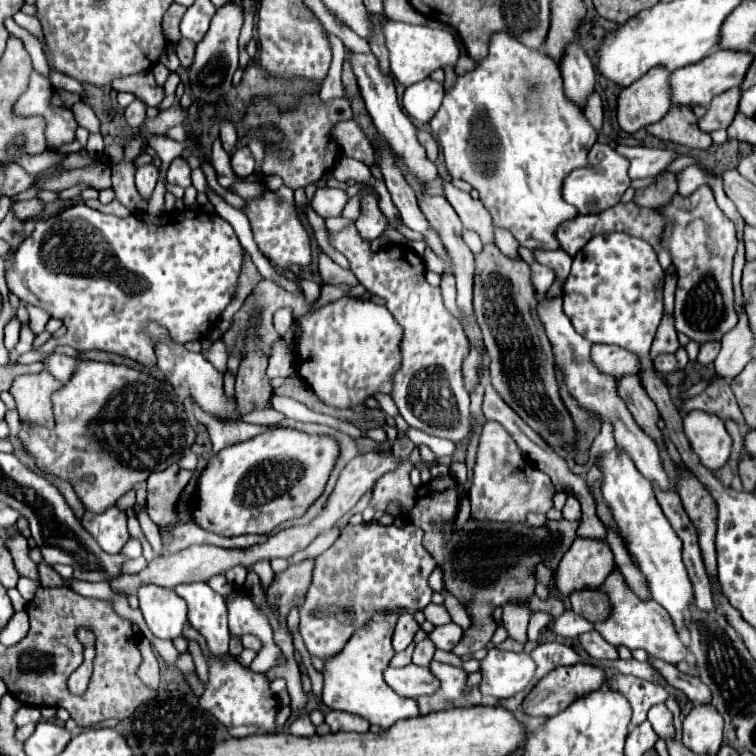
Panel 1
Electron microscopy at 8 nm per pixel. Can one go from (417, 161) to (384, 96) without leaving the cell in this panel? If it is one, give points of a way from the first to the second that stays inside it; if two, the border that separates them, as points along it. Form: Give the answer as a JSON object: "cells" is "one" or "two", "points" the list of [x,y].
{"cells":"one","points":[[410,139]]}

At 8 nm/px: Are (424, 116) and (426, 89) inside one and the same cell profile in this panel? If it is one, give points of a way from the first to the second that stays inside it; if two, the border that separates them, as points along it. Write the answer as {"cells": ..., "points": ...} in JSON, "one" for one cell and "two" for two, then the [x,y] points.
{"cells":"one","points":[[422,103]]}

